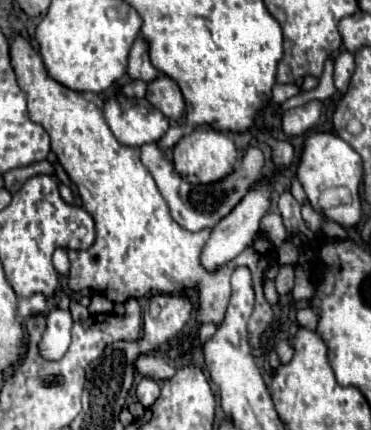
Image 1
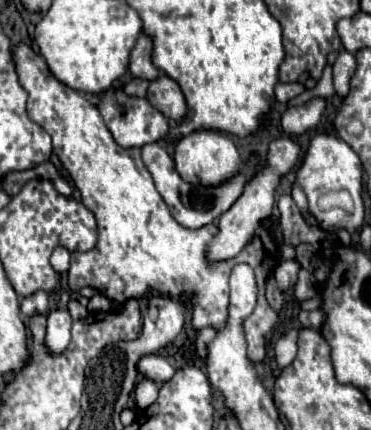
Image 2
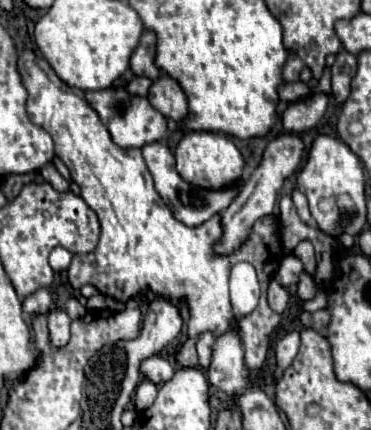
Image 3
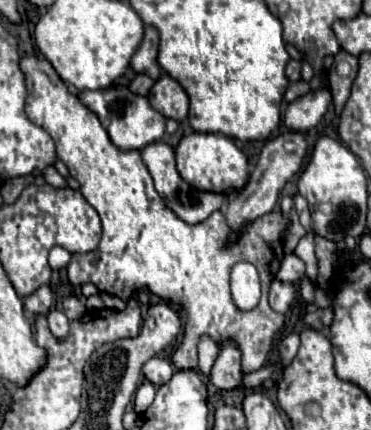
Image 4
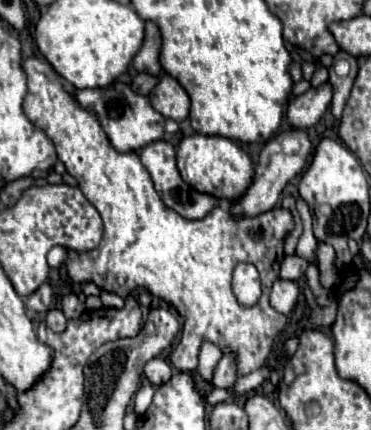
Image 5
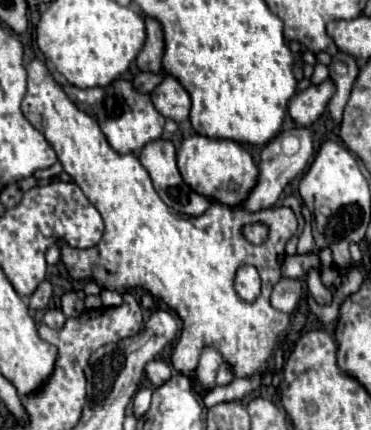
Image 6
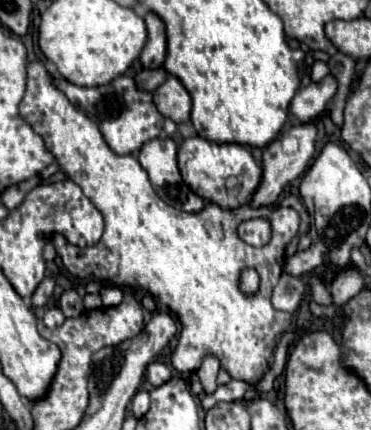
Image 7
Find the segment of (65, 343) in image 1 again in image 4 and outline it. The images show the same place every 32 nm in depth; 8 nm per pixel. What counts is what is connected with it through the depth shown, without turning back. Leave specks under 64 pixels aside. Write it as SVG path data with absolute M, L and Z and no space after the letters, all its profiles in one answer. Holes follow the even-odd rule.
M50 310L48 312L48 326L50 326L50 332L56 336L56 340L64 340L64 336L68 336L70 320L66 318L66 314L62 310Z

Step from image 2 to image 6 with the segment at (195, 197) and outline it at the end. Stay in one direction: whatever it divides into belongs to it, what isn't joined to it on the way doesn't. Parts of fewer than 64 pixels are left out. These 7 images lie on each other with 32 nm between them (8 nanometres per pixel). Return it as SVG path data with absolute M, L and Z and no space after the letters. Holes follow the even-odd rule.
M170 140L148 142L140 152L140 162L148 168L158 196L176 212L186 216L202 216L210 208L212 200L188 188L180 178L176 168L176 150Z

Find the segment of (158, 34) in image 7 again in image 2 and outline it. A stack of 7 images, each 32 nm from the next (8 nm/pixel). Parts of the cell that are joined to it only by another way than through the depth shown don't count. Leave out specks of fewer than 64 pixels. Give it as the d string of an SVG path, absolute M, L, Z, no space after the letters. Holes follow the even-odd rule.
M140 34L134 50L130 52L130 74L142 80L156 80L158 68L150 60L152 56L152 40L146 34Z

